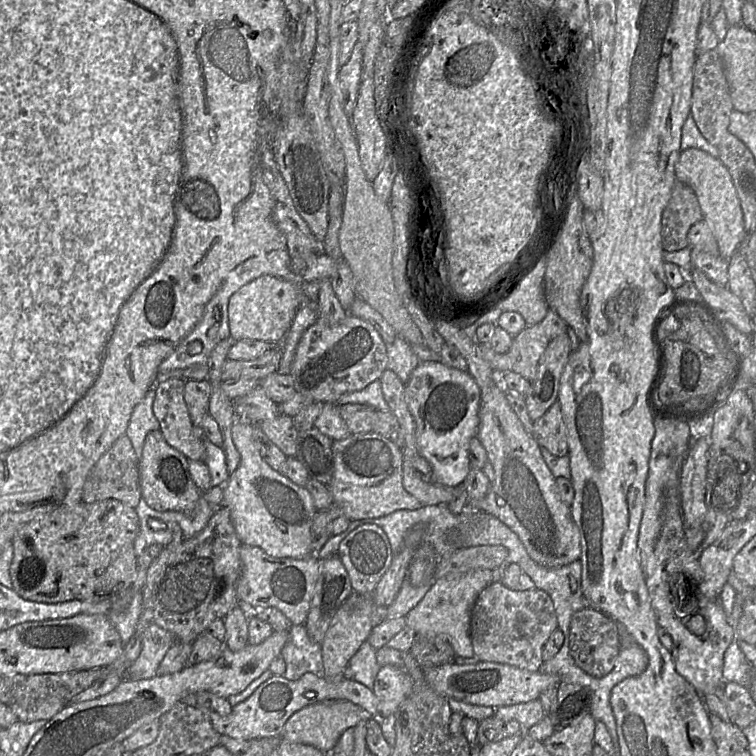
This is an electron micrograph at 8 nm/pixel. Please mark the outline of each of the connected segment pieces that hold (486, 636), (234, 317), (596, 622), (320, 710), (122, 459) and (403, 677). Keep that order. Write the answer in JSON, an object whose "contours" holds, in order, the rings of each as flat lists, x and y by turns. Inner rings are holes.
{"contours":[[[492,582,478,595,471,611,470,637,474,656,481,662,538,671,544,663,543,646,557,626,553,601,545,591,537,588,513,590,502,582]],[[262,275,238,289,229,299,227,313,233,340,261,340,271,344,282,342,301,304,301,287,293,282]],[[583,608,572,615,569,626,569,655,586,674,601,678,615,666,621,651,621,634,618,623,605,613]],[[351,701,315,702,295,712,285,722,280,737,288,742,313,746,326,753,337,745,342,733,346,729,354,728,362,719,370,719,370,716]],[[126,435,119,437,100,457,90,470,83,486,82,502,94,503,108,499,119,500,132,508,135,508,141,500,139,460]],[[393,665,381,666,372,688,378,698,377,716,394,715,412,687,412,679,407,673]]]}

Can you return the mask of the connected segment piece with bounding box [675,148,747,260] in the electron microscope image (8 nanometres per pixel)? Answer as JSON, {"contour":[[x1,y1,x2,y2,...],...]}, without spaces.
{"contour":[[689,148,680,152,675,165,675,176,677,181,688,185,695,192,704,219,717,240,721,256,728,260,737,252,747,232,740,200,727,167,718,157,708,152]]}

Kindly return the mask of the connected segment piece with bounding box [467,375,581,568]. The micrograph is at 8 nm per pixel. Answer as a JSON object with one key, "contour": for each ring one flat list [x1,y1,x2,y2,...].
{"contour":[[499,375,498,381,491,384,485,394,481,393,479,417,477,437,487,451,488,462,492,464,495,475,486,496,472,502,467,509,482,511,500,520,518,536,530,558,541,566,559,568,578,560,581,554,581,538,579,529,572,519,570,507,559,496,556,478,542,457,540,445,525,430,512,410]]}

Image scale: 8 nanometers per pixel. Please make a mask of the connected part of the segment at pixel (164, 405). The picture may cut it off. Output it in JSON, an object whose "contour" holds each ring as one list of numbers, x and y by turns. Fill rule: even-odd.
{"contour":[[169,378,157,382,153,387,153,413,160,432,172,448,188,460,205,462,204,439,199,439,194,434,194,425,184,400,186,381,188,380]]}

